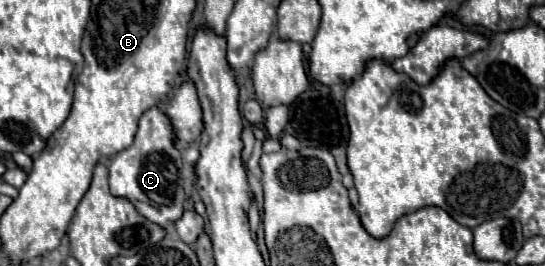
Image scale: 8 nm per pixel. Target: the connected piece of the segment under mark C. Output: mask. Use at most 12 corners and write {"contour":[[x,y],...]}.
{"contour":[[163,109],[107,163],[111,195],[163,229],[181,219],[183,159]]}

